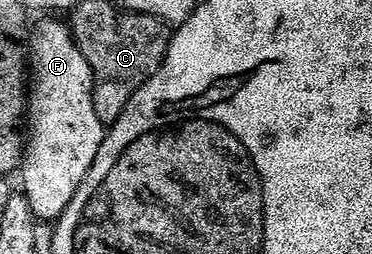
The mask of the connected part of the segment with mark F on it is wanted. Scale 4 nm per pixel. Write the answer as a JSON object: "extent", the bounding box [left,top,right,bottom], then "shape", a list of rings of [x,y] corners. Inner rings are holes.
{"extent":[22,16,106,220],"shape":[[[48,16],[45,22],[31,27],[28,44],[28,65],[30,67],[30,89],[26,107],[26,145],[22,159],[24,186],[22,192],[28,198],[30,208],[37,219],[56,220],[64,213],[70,200],[78,192],[80,181],[88,175],[94,160],[104,142],[106,128],[94,112],[92,99],[92,73],[86,58],[72,40],[72,31],[67,25],[55,22]]]}

